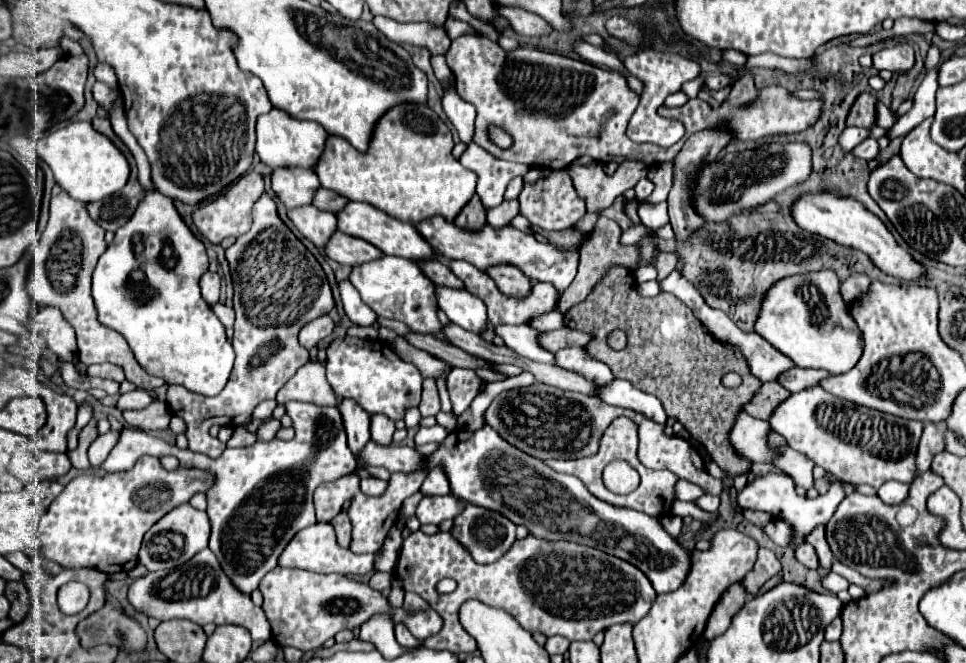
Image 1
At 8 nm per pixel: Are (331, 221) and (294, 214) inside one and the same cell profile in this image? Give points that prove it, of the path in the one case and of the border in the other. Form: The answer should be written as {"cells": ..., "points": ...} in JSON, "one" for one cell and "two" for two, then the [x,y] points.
{"cells":"one","points":[[311,219]]}

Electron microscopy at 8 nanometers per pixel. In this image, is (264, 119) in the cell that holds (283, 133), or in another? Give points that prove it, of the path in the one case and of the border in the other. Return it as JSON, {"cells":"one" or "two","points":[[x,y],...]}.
{"cells":"one","points":[[276,123]]}

